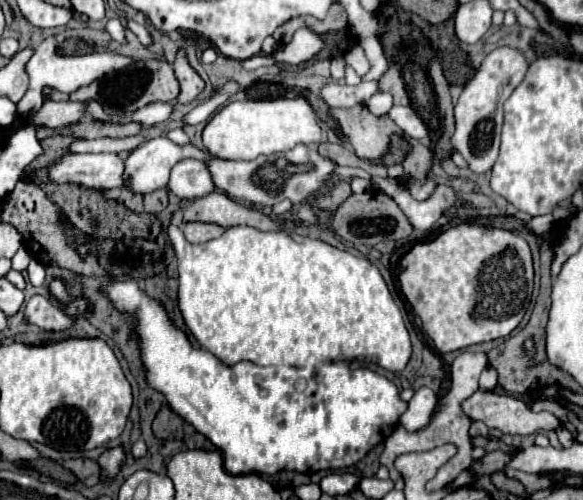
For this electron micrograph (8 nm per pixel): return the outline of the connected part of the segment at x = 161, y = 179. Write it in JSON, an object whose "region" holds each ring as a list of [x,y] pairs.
{"region":[[[153,138],[153,140],[147,140],[145,144],[141,144],[139,148],[135,148],[127,160],[125,160],[125,188],[129,188],[131,192],[135,194],[151,194],[155,190],[161,190],[161,188],[167,188],[167,182],[169,182],[169,172],[171,168],[183,160],[183,158],[197,158],[197,160],[207,160],[207,158],[213,158],[209,152],[201,152],[197,150],[195,146],[177,146],[173,144],[169,138]]]}

